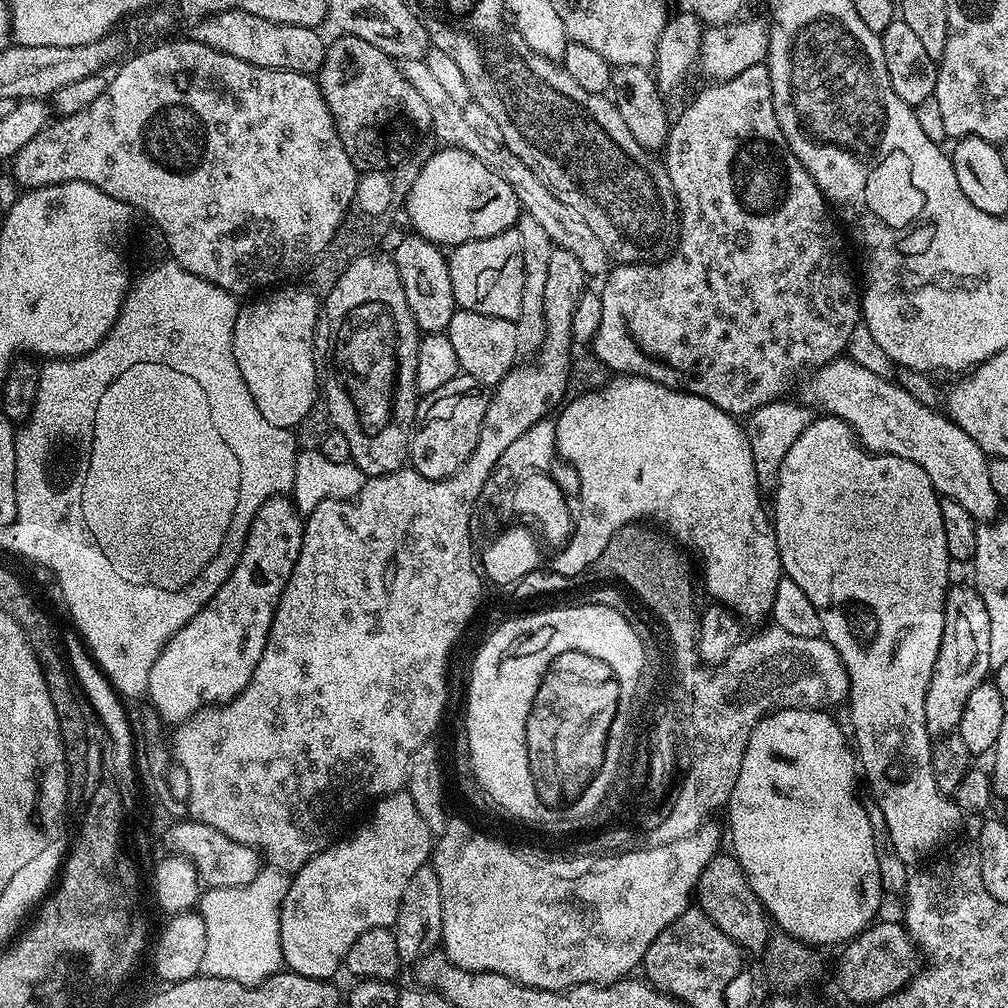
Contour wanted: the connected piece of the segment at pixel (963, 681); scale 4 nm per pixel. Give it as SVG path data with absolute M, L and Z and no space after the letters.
M953 583L944 603L944 633L934 662L934 674L926 690L926 730L929 737L955 733L960 726L966 698L974 686L990 676L990 614L986 614L980 593L975 587Z

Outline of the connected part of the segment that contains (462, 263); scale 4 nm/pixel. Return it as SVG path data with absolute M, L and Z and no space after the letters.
M514 230L494 234L490 238L471 240L465 244L457 244L447 253L450 270L450 286L454 286L454 298L459 307L474 310L474 314L490 314L490 318L506 318L516 320L522 303L522 278L524 263L522 262L522 242Z

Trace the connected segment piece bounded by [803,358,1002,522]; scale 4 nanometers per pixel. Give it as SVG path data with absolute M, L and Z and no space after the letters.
M835 358L821 364L811 376L812 384L804 388L805 405L845 420L869 452L906 458L906 462L922 466L937 493L970 510L976 521L997 519L996 511L1001 511L1002 505L990 482L989 457L947 414L924 406L896 384L895 379L874 374L874 370L858 366L850 358Z

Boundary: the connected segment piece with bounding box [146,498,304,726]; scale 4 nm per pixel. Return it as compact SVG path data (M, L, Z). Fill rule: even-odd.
M273 498L260 507L230 578L226 578L218 594L214 594L214 598L210 598L210 602L206 602L206 606L202 606L202 610L198 610L198 614L194 614L194 618L170 638L170 642L166 642L154 666L150 666L146 696L152 699L155 715L165 725L179 726L202 708L228 703L250 682L254 666L258 666L262 650L266 650L268 631L282 590L294 570L294 562L298 562L303 537L304 520L291 499Z

